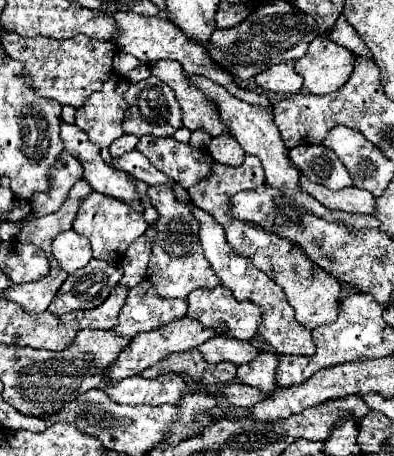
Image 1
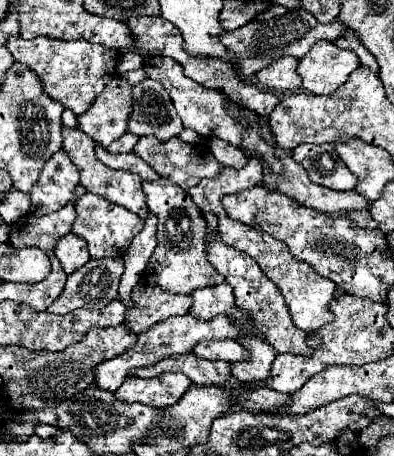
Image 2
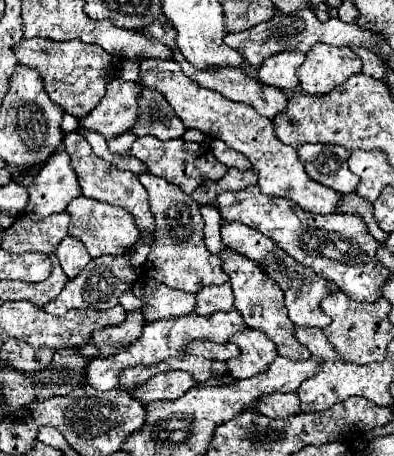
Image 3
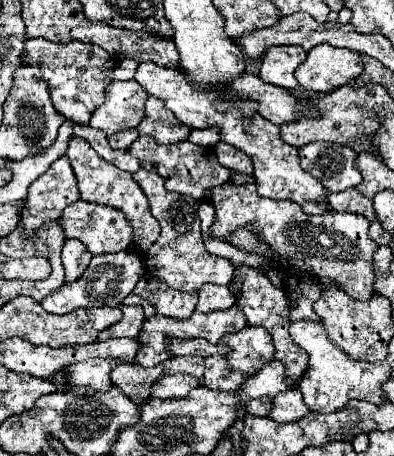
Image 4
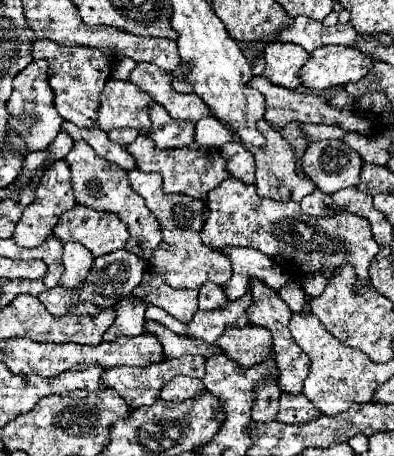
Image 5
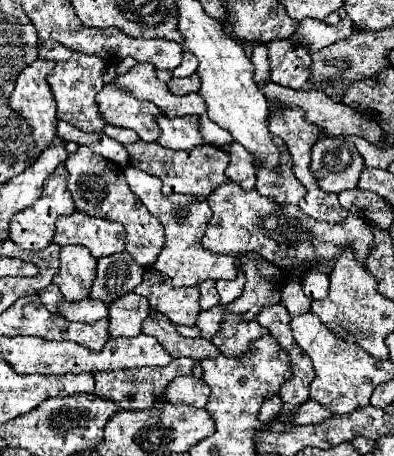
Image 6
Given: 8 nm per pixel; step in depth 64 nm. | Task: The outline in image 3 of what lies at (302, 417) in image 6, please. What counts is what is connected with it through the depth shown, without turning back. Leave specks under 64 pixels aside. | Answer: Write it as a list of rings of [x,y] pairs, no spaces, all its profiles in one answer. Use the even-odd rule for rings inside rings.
[[[274,394],[274,396],[264,396],[260,404],[256,404],[256,410],[264,416],[270,418],[288,418],[300,414],[300,398],[298,394]]]

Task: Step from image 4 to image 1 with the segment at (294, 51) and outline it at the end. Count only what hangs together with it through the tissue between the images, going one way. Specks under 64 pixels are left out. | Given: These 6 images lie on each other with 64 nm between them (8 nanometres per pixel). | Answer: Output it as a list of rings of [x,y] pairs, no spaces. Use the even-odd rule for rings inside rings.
[[[280,62],[256,76],[256,84],[262,90],[294,94],[302,88],[302,78],[294,70],[294,62]]]

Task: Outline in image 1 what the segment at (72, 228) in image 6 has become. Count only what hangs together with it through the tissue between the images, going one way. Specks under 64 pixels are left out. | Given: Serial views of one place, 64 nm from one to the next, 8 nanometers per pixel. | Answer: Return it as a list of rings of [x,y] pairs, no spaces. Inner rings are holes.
[[[92,192],[90,196],[86,196],[82,200],[72,228],[90,240],[94,258],[108,260],[108,262],[120,262],[124,258],[128,246],[148,230],[148,224],[144,220],[144,216],[140,212],[136,212],[134,208],[128,208],[128,204],[118,202],[104,194]]]

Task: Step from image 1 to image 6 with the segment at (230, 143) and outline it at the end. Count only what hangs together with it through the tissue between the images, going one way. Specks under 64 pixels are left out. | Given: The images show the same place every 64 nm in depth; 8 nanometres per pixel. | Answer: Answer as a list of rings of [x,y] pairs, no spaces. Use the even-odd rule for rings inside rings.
[[[232,142],[228,148],[228,156],[230,156],[230,164],[226,170],[226,176],[230,182],[242,186],[244,190],[254,190],[256,186],[256,168],[252,168],[252,160],[248,160],[248,152],[244,152],[244,148],[240,148],[240,144]]]

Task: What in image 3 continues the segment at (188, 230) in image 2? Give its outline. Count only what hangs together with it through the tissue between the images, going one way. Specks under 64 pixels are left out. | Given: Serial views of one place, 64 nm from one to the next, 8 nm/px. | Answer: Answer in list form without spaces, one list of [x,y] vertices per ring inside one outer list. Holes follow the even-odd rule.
[[[140,172],[138,180],[150,196],[150,210],[156,220],[156,236],[142,270],[146,270],[158,282],[182,292],[198,292],[208,284],[228,282],[228,274],[222,270],[222,260],[210,254],[204,246],[204,222],[198,202],[192,196],[180,192],[180,188],[170,186],[164,178],[158,178],[150,172]]]

